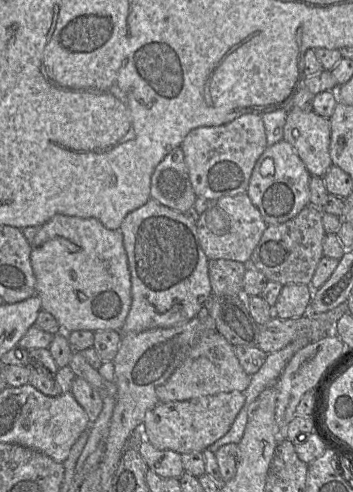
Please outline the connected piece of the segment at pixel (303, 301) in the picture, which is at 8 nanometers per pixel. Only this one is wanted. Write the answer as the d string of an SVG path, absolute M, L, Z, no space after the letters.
M284 285L273 307L274 316L280 319L291 319L304 316L309 312L309 304L313 291L310 285Z

